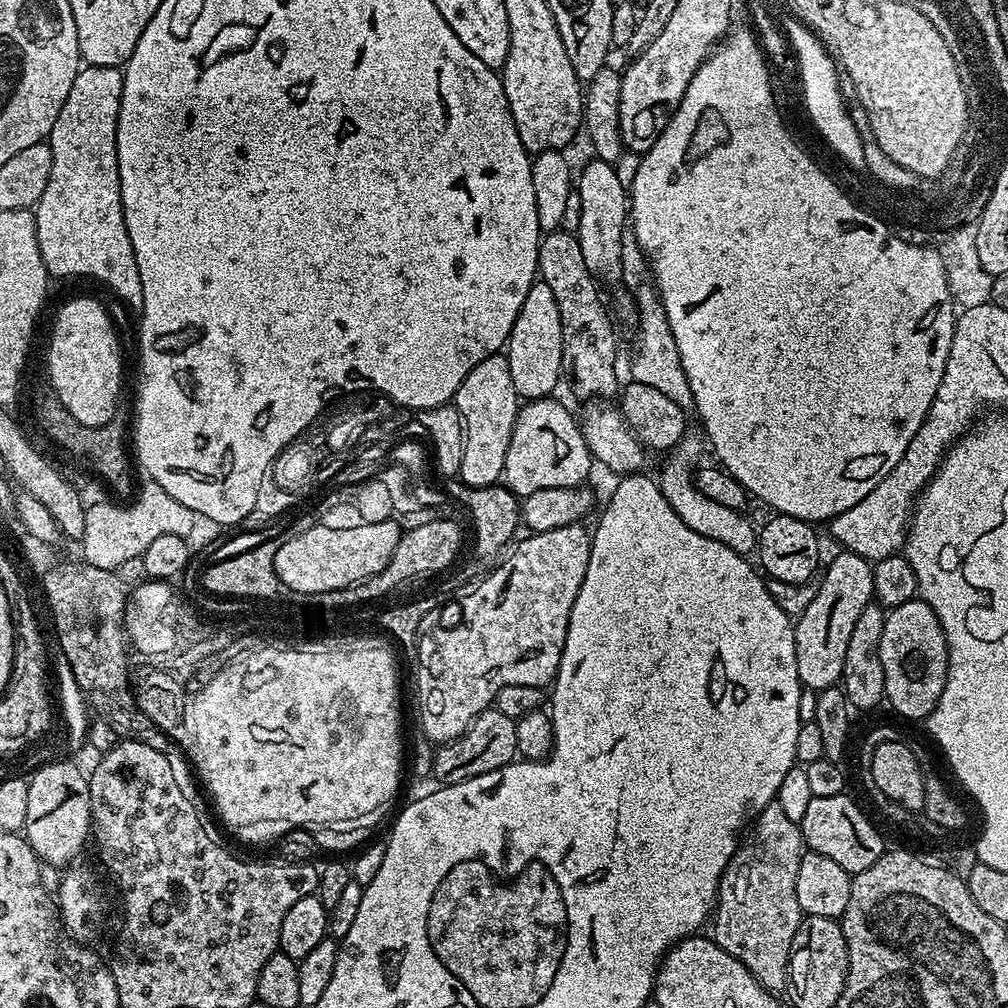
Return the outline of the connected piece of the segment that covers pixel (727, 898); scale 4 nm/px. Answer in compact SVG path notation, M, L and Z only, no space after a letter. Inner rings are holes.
M775 802L767 804L767 806L757 814L756 819L751 821L750 828L752 828L752 833L750 833L749 836L747 833L747 835L743 837L742 843L737 847L731 862L726 866L724 877L720 879L718 903L715 905L714 915L710 920L710 928L712 924L710 936L711 939L716 941L718 947L722 950L726 950L726 954L738 958L738 962L742 962L742 966L746 966L750 970L750 974L754 974L756 981L758 981L767 992L780 994L783 993L788 986L788 960L791 958L791 943L794 942L795 931L798 930L802 919L802 913L798 906L796 887L798 886L798 866L802 862L806 849L804 846L804 839L800 833L800 825L790 822L790 818L782 811L782 806L778 806Z

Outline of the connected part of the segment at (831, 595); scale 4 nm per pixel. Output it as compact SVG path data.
M837 551L837 556L823 569L818 580L818 594L806 606L802 615L795 617L794 646L798 658L798 678L805 688L819 690L841 683L846 666L846 649L850 643L850 633L862 610L873 603L872 564L853 552Z

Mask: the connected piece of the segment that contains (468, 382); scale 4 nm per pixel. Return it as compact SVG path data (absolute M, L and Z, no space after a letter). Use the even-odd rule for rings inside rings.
M497 354L478 362L478 366L466 374L462 386L458 386L454 403L464 423L464 453L458 473L459 483L466 488L500 484L506 466L506 450L510 450L516 413L521 405L510 376L507 355Z

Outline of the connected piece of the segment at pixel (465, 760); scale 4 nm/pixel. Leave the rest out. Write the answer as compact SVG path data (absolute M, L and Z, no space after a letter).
M489 706L472 719L472 723L463 729L449 744L435 749L432 758L431 779L437 785L457 784L470 778L478 778L478 774L490 774L490 770L498 770L502 766L513 763L518 753L518 730L516 720L500 713L495 706Z

